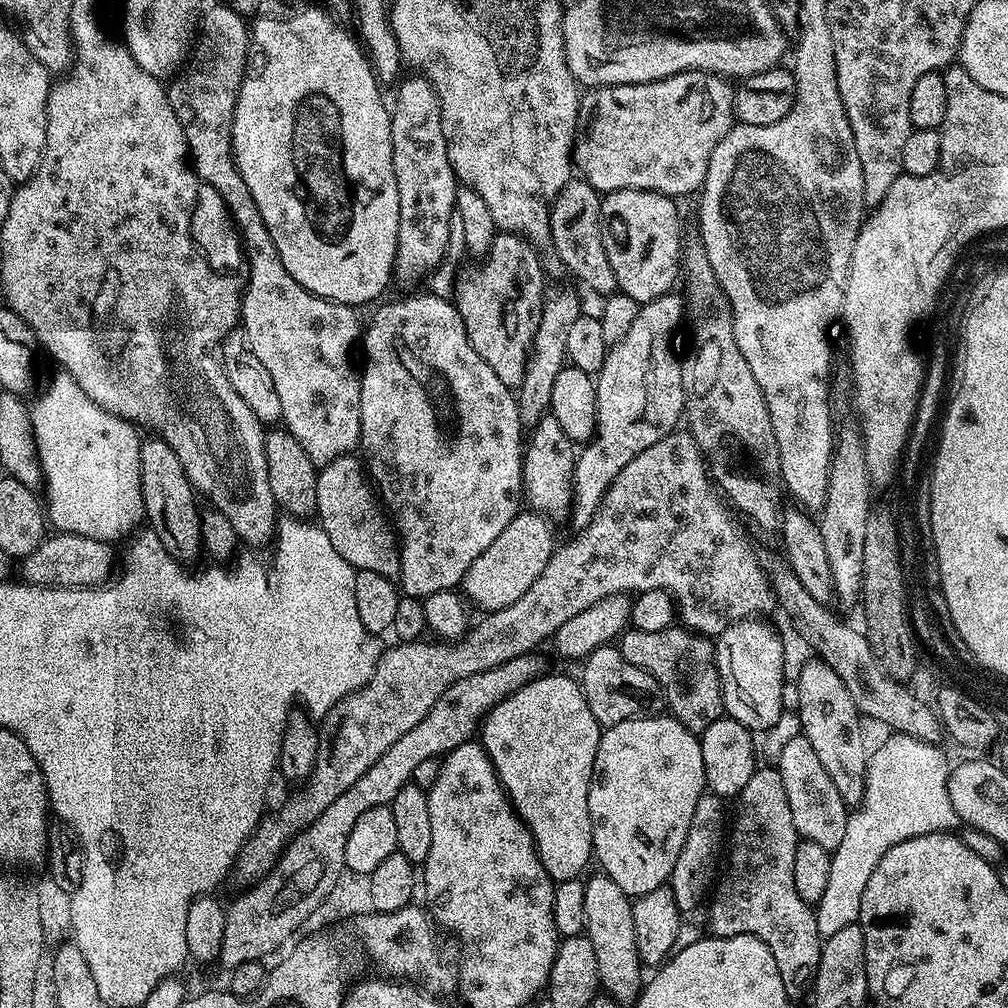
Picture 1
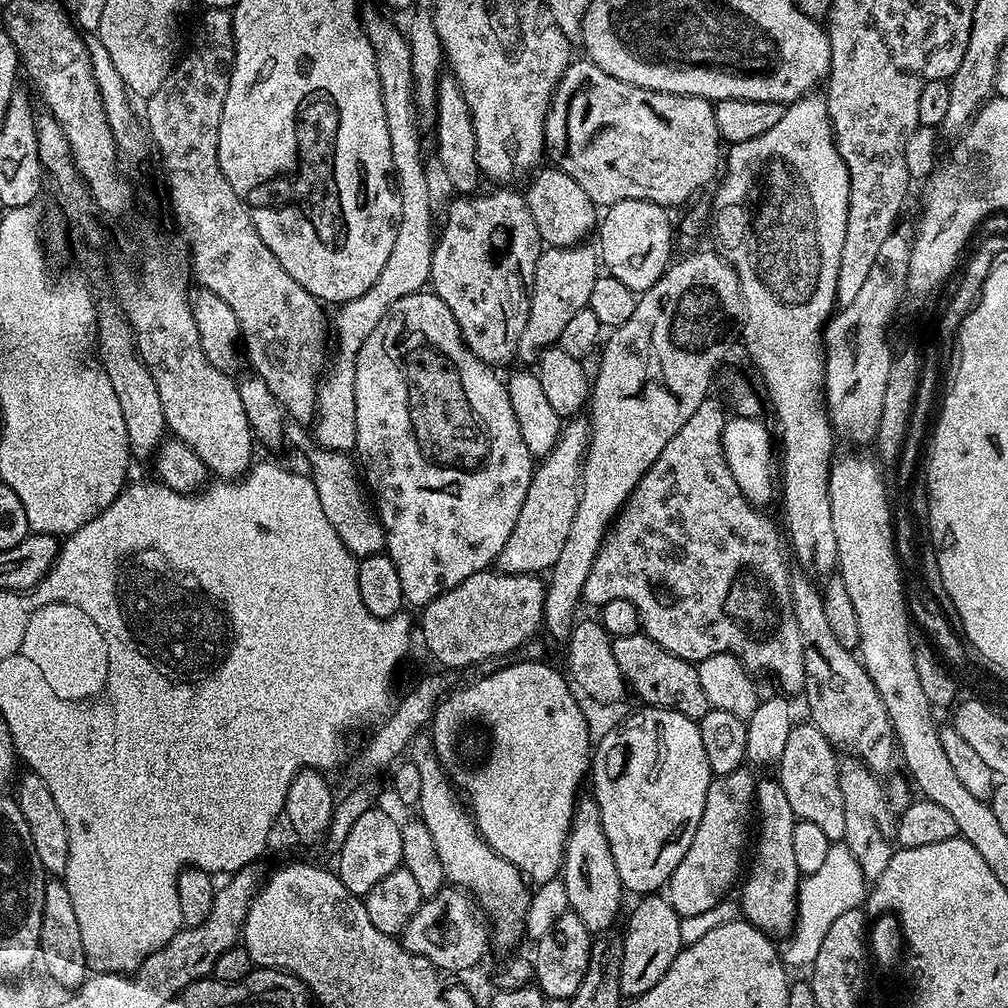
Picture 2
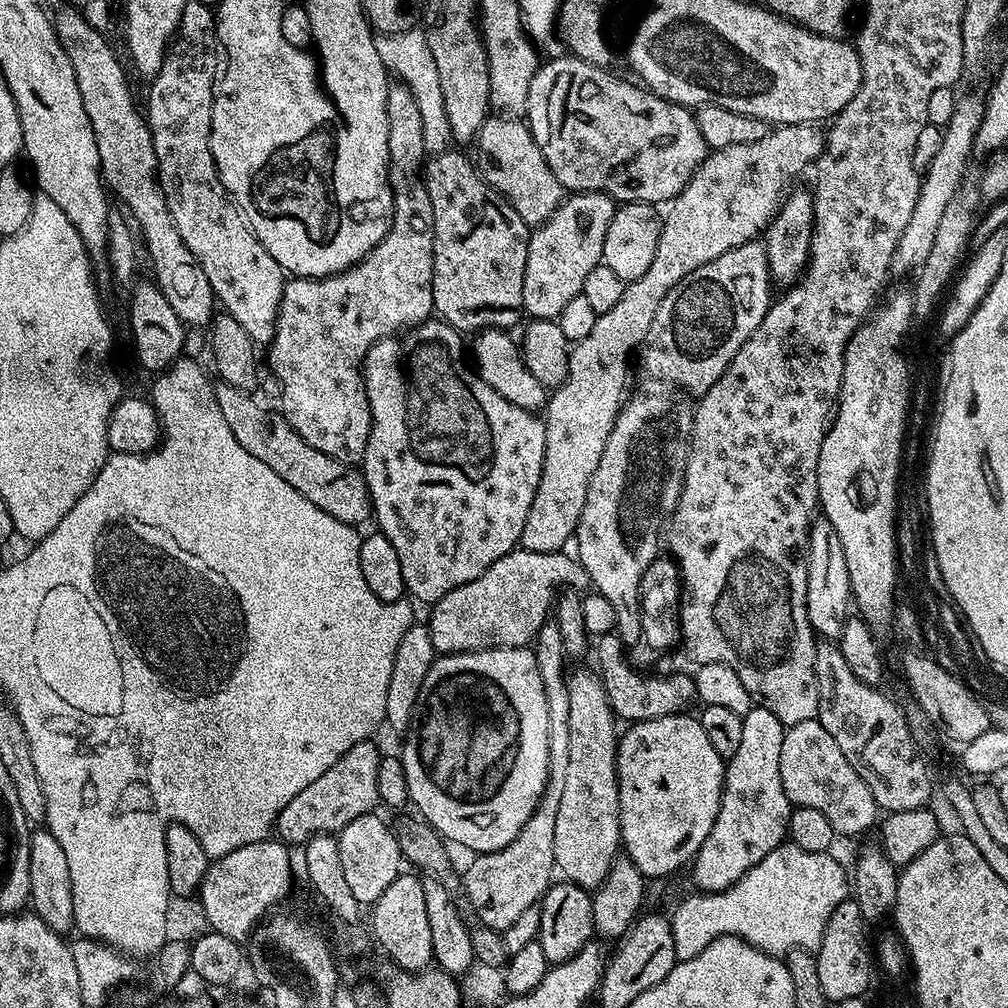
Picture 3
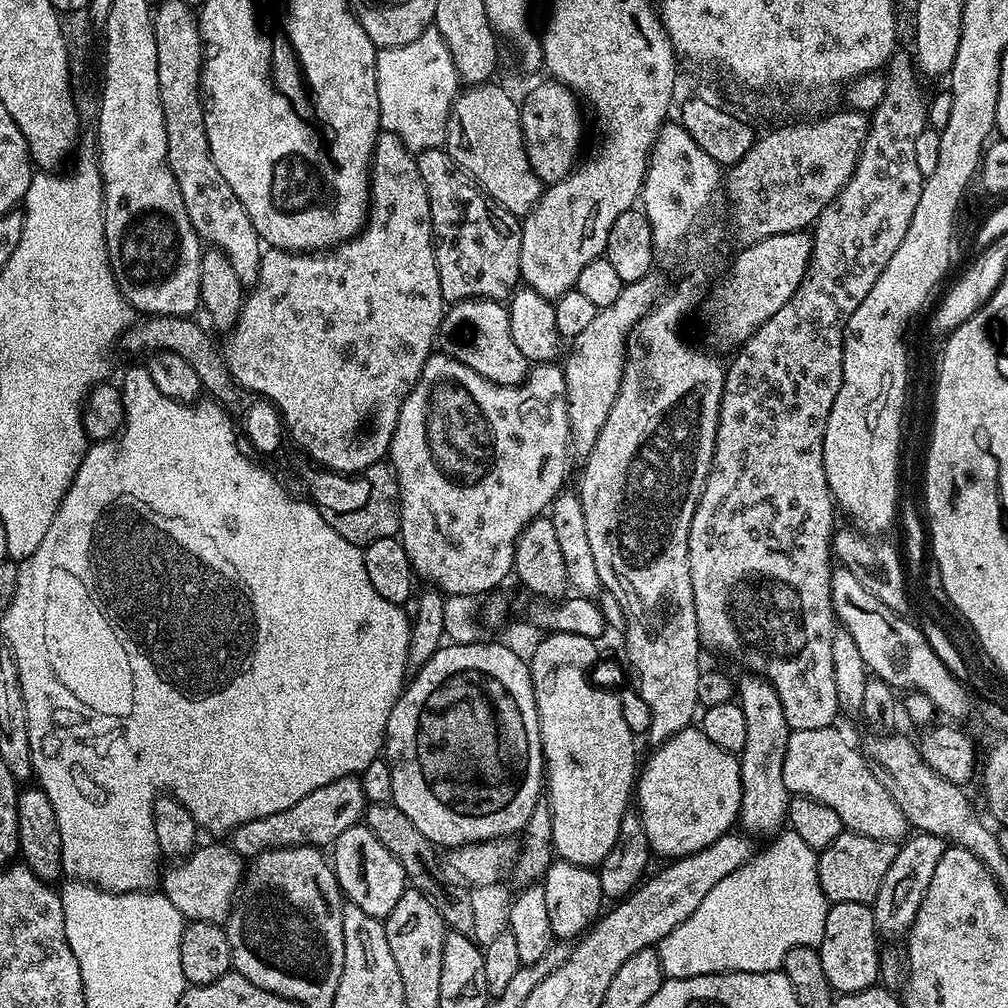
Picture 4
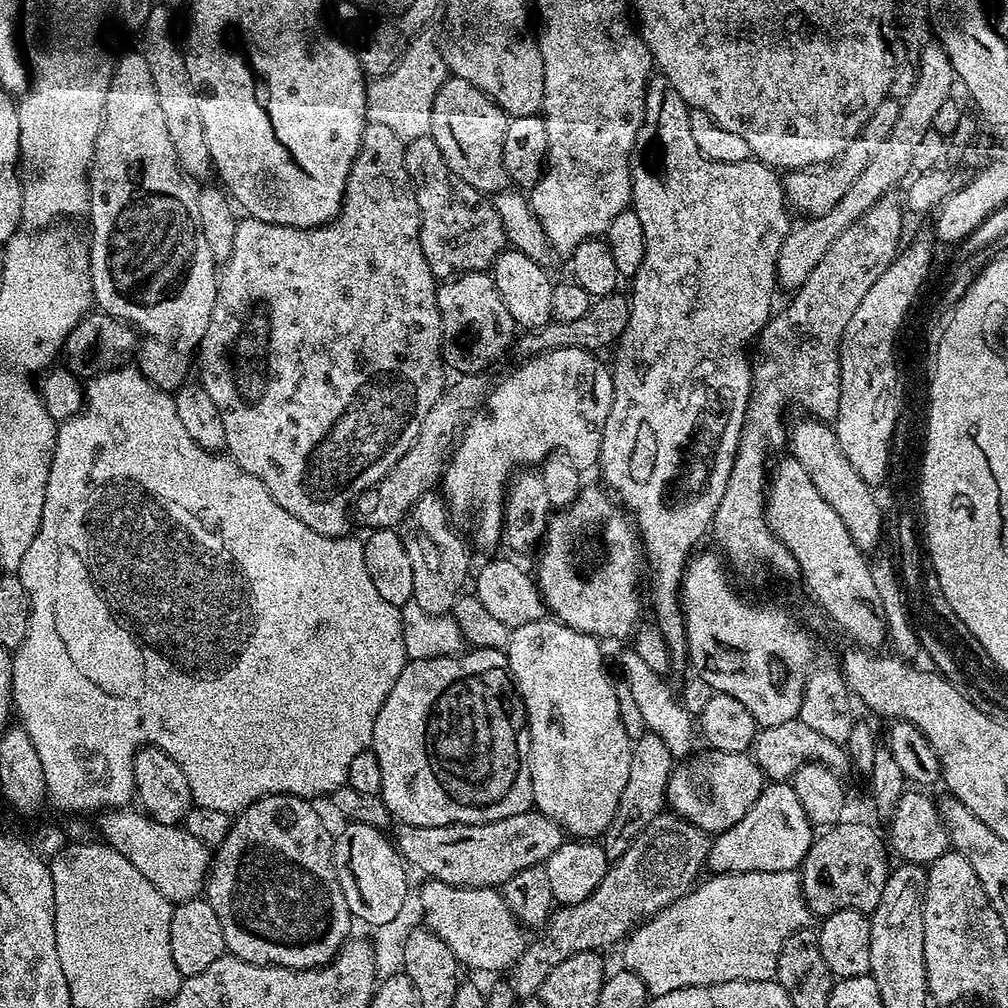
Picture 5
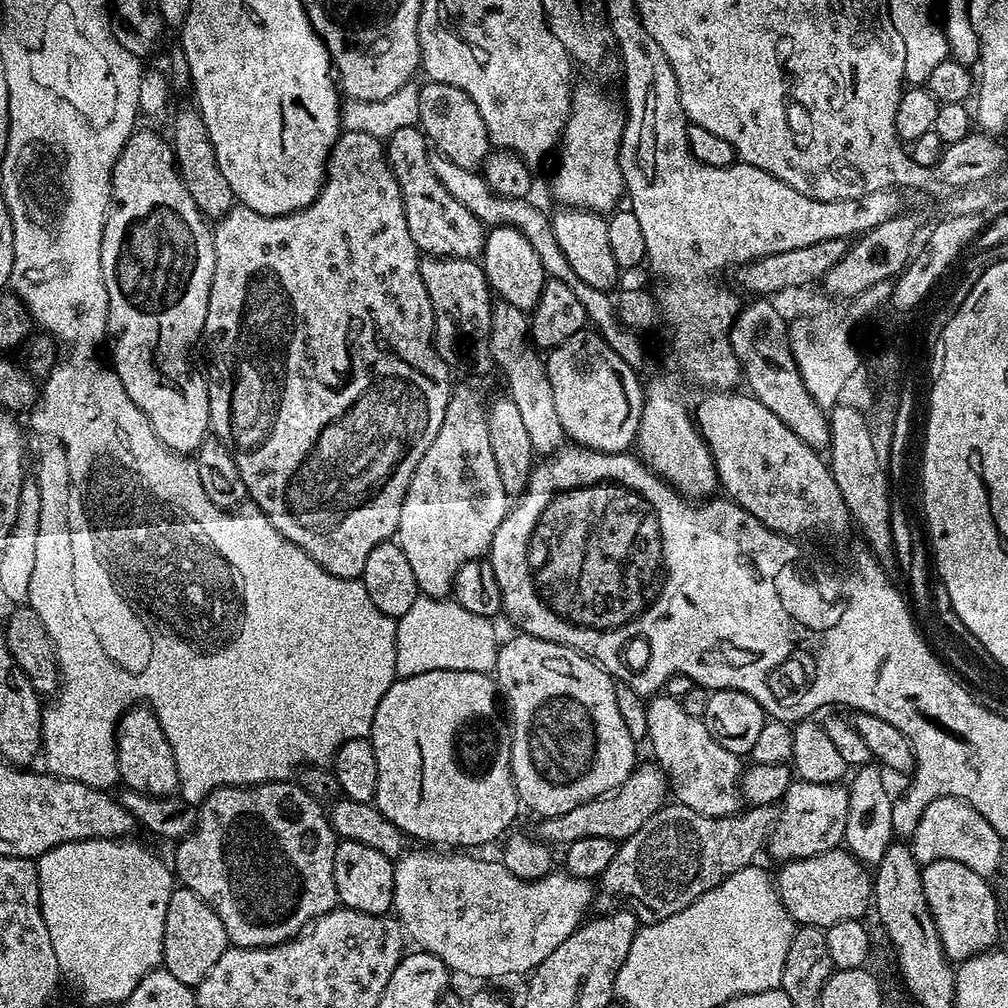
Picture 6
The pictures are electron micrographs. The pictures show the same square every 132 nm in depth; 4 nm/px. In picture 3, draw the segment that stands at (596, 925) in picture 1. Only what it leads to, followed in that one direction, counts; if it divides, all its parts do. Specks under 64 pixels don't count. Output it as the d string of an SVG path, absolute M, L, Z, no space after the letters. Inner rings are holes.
M595 671L572 672L568 677L568 689L570 690L570 767L566 774L566 786L562 793L562 803L558 806L558 819L554 822L554 858L556 859L556 872L559 873L567 883L577 884L579 888L595 890L610 874L610 866L616 861L621 851L620 843L620 787L616 777L616 746L618 743L618 728L616 732L617 717L612 715L612 707L606 698L606 690L600 682L600 677Z

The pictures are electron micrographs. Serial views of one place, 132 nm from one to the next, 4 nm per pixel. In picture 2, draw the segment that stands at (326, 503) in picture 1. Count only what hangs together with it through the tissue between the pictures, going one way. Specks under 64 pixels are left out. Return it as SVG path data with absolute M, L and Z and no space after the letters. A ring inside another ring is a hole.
M293 420L285 423L284 436L289 445L292 444L296 449L307 452L306 460L311 468L309 471L315 488L318 490L318 500L343 545L360 560L383 551L384 527L381 526L380 517L376 514L375 507L368 499L367 491L359 478L355 459L349 453L316 446L311 431L305 425Z

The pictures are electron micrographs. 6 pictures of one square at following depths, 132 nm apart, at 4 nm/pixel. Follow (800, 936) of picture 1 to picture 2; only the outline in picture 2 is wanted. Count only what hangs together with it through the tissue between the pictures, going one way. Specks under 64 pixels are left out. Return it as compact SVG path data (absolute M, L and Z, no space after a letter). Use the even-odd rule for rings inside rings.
M757 779L755 811L758 813L758 824L760 820L760 833L755 833L756 853L752 856L752 865L747 865L746 875L743 877L740 888L740 908L743 919L756 928L762 929L773 938L787 937L796 926L796 899L800 897L800 882L802 874L798 870L798 861L794 859L794 826L796 815L790 810L790 802L786 799L786 790L782 790L779 779L772 780Z

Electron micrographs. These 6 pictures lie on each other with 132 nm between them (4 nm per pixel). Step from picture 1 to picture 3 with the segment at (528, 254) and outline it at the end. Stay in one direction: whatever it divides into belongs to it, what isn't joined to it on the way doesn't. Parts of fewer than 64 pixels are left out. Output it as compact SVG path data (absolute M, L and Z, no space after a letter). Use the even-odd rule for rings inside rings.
M449 150L432 156L424 165L424 185L434 206L434 278L432 279L432 306L435 315L451 324L461 334L479 334L485 328L512 330L521 323L522 278L526 274L530 226L518 218L518 210L494 190L460 150Z

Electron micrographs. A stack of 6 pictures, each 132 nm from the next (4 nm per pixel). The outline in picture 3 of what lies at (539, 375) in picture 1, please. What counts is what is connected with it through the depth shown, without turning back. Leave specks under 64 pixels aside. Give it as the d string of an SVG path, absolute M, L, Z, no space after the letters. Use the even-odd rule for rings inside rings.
M577 192L569 195L559 210L529 235L522 302L523 311L531 319L556 320L562 309L583 293L586 274L604 259L606 230L617 207L617 201L604 192Z

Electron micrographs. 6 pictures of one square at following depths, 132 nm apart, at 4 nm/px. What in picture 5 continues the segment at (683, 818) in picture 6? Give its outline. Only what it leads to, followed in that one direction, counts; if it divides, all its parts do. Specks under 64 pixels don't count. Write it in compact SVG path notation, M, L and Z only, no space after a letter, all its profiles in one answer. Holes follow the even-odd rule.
M662 814L654 818L654 822L650 822L650 826L646 826L646 830L642 830L640 837L632 843L630 850L626 850L626 854L622 854L609 867L606 878L598 882L594 894L590 894L586 902L557 907L548 923L537 935L541 936L533 944L531 941L525 947L523 955L514 965L514 973L516 972L514 991L517 997L532 996L534 990L538 990L538 986L542 986L542 982L546 982L546 978L550 978L550 974L558 966L562 966L562 962L566 962L568 958L574 958L576 954L583 952L605 950L604 948L610 947L611 944L619 945L637 926L651 920L663 908L669 908L674 901L688 895L701 879L700 871L702 873L705 871L711 846L709 833L694 826L689 820L683 820L681 816Z

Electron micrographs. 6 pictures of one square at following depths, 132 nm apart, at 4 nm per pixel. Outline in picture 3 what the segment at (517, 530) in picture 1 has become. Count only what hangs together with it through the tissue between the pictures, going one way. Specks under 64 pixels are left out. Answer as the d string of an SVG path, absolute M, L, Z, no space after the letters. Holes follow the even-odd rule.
M815 123L782 124L775 130L769 130L766 138L758 138L758 142L709 151L688 185L667 205L668 216L666 212L660 225L658 250L654 250L654 262L650 262L650 270L646 270L642 278L627 281L622 290L622 299L611 310L599 313L590 334L571 345L566 382L562 382L547 397L546 411L542 416L546 430L546 458L542 462L542 478L538 482L534 502L530 502L530 514L526 514L526 526L522 526L521 549L558 552L565 547L567 540L569 543L575 537L582 506L586 506L590 478L594 478L594 470L598 470L598 462L602 462L606 438L610 438L610 430L626 400L624 387L628 384L628 359L631 356L633 359L634 349L643 344L646 330L650 330L650 322L654 322L654 314L658 314L662 298L666 298L666 294L674 290L674 286L678 286L686 274L698 270L698 266L706 266L706 262L726 254L731 248L753 243L767 229L780 211L786 193L793 187L791 184L807 168L809 171L826 151L825 133L816 128L819 127Z

